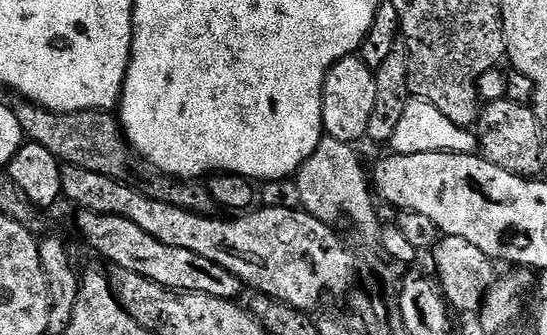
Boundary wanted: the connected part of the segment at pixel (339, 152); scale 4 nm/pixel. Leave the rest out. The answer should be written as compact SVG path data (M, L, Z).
M323 136L308 160L298 169L294 183L301 208L321 221L334 223L334 220L347 216L357 231L372 240L379 236L382 221L379 221L374 205L374 195L370 179L349 142Z

